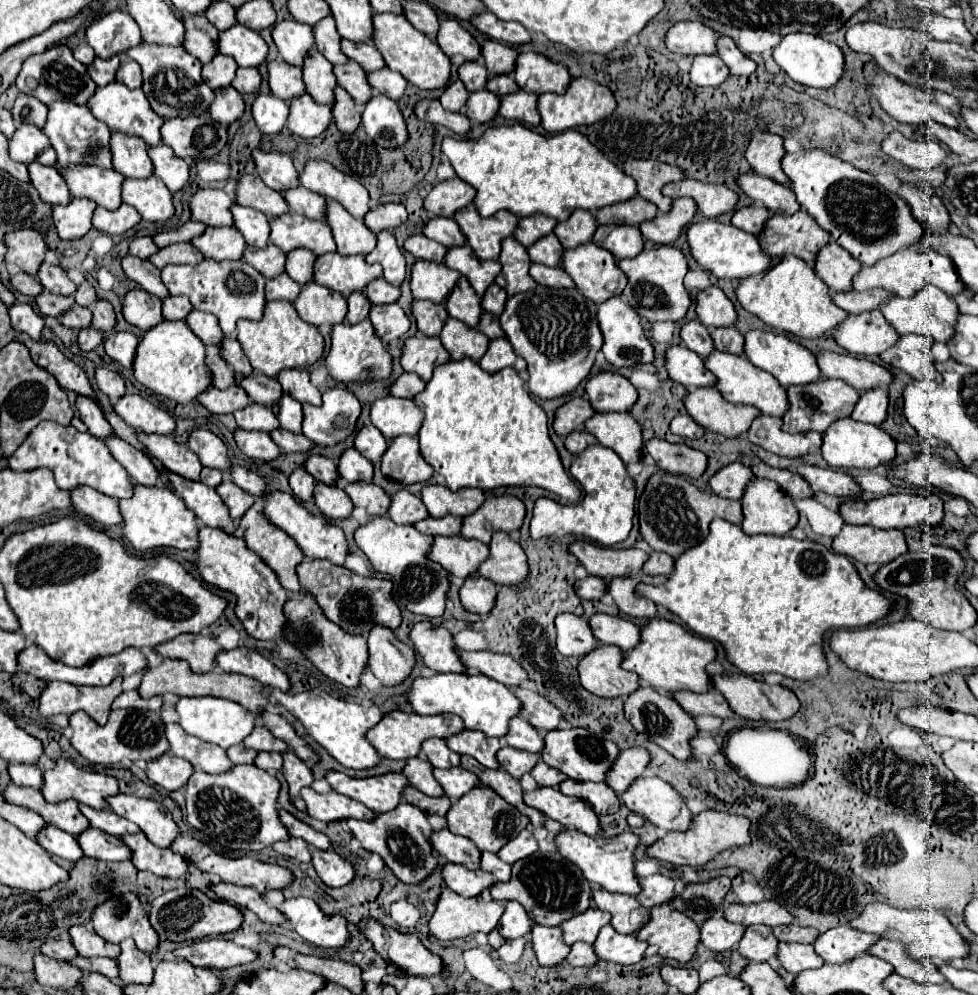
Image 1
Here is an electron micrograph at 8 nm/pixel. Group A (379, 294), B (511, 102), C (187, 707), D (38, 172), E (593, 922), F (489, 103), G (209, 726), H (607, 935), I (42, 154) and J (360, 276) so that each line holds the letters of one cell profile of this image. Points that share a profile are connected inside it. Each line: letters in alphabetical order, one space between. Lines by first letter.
A
B
C G
D
E
F
H
I
J

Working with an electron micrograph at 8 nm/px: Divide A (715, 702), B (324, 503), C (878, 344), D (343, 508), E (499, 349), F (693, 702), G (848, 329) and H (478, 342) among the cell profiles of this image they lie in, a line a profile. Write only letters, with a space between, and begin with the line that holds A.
A F
B D
C G
E
H

